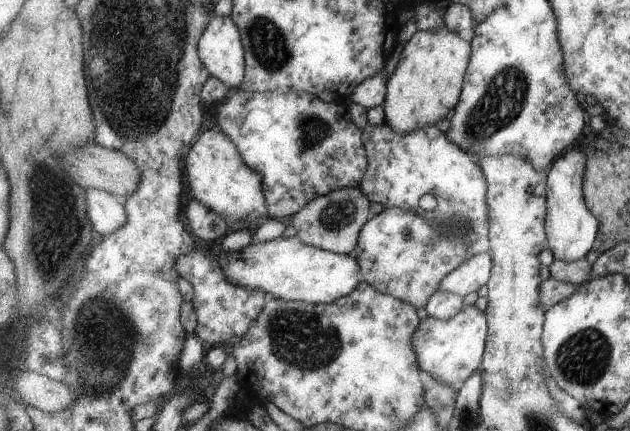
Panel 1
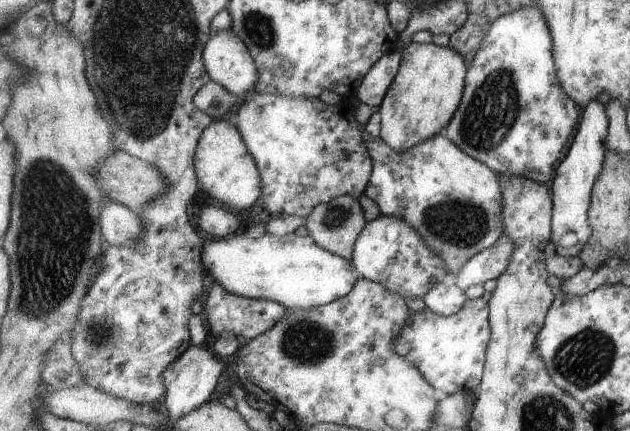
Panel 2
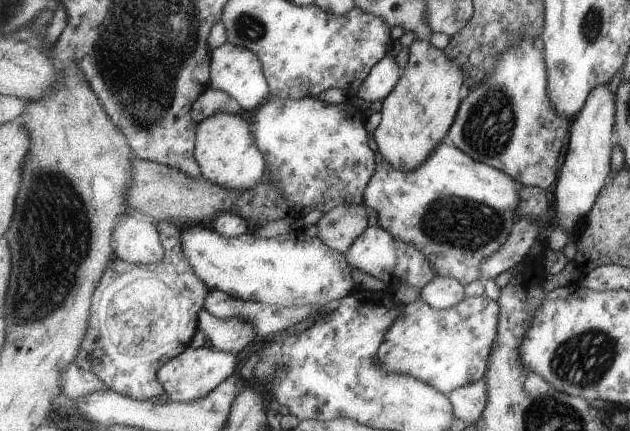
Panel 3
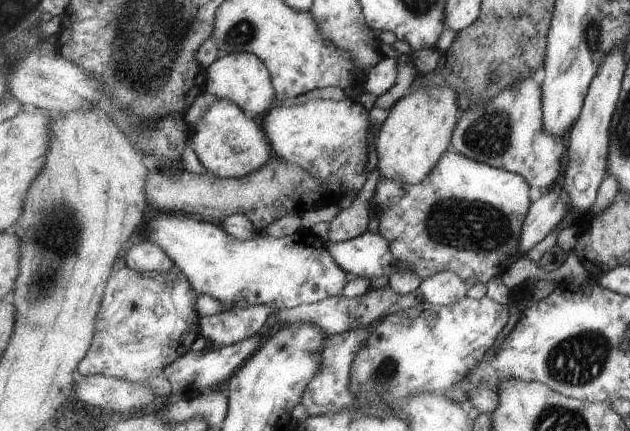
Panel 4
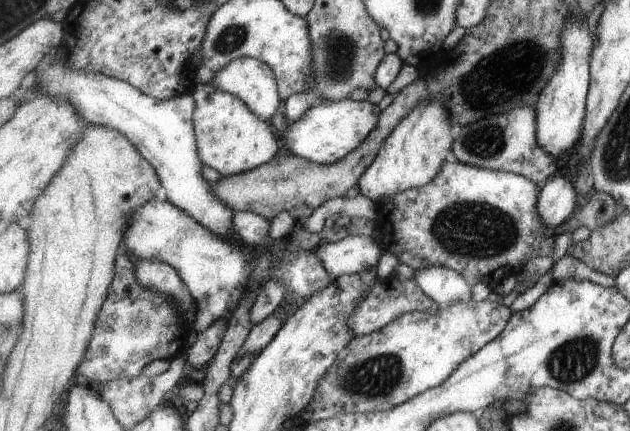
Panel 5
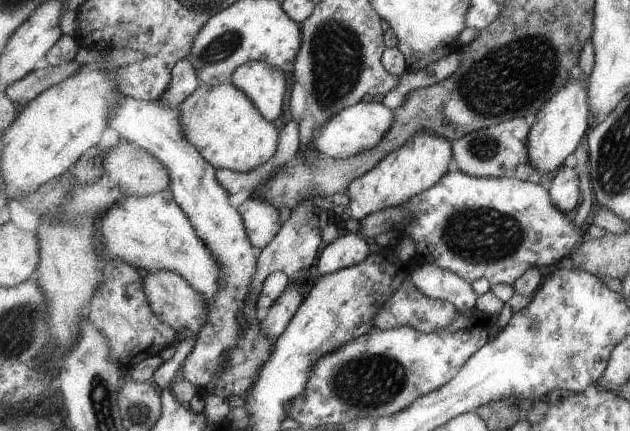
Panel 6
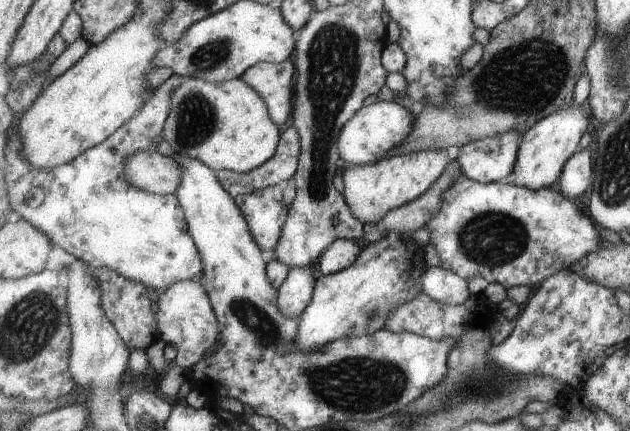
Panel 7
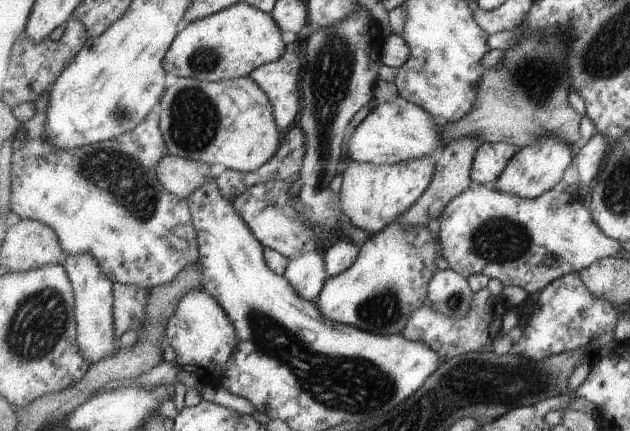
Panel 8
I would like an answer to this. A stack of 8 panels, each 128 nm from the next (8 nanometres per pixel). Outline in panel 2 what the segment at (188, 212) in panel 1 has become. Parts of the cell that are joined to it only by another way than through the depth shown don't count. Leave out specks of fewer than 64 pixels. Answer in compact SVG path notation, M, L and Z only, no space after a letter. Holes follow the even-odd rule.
M203 206L198 213L199 228L213 236L213 239L224 239L237 235L241 222L237 220L237 214L225 210L223 206Z

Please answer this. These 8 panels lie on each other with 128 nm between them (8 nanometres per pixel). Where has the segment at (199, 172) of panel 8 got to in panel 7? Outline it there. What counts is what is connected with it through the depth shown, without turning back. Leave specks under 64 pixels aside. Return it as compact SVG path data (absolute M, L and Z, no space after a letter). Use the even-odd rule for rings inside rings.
M137 150L126 159L124 178L152 194L169 195L180 188L184 168L172 157L156 151Z

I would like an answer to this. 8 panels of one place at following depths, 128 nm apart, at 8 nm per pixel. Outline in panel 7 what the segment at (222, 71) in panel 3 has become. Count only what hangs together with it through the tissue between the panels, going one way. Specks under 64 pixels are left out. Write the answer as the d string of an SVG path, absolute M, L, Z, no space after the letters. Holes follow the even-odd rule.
M295 57L278 64L258 63L242 76L265 100L269 115L283 126L295 109L296 62Z

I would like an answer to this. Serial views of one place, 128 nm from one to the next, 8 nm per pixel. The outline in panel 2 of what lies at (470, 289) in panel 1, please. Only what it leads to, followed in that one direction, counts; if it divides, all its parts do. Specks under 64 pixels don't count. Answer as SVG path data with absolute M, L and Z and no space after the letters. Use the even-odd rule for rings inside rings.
M504 234L496 245L491 246L487 250L483 250L473 256L463 270L457 274L454 281L461 290L466 291L473 286L484 285L490 280L499 278L507 272L509 264L511 264L511 256L513 256L513 240Z

